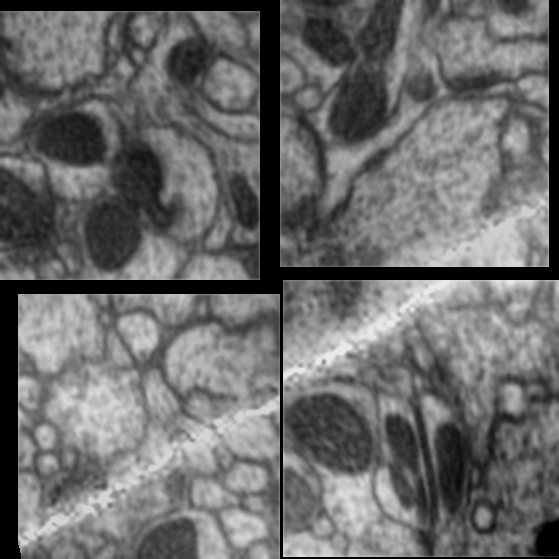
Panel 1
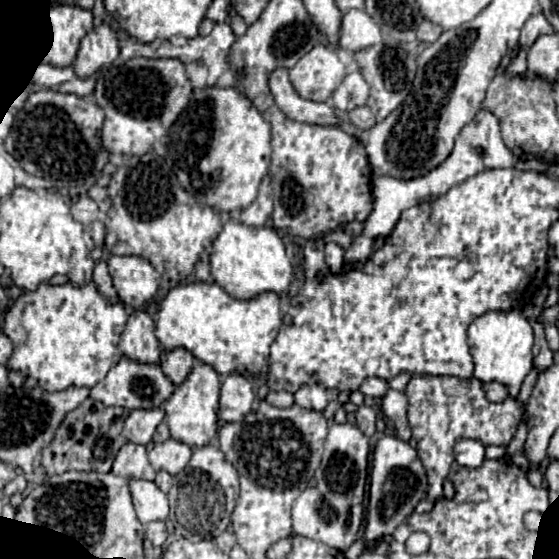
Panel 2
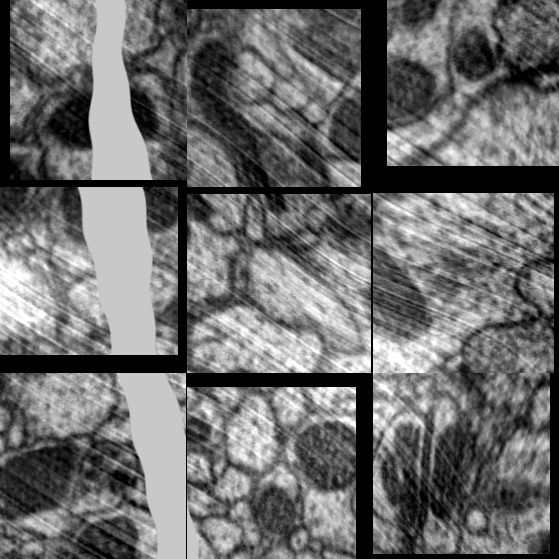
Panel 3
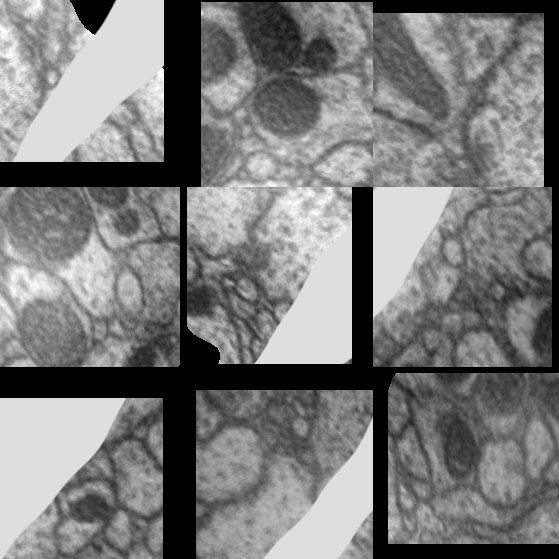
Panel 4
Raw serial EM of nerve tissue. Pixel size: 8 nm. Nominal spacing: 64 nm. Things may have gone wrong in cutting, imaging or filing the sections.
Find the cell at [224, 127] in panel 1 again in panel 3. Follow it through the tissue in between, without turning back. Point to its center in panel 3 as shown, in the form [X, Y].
[266, 118]

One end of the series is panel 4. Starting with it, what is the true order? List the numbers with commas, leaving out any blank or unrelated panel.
4, 2, 1, 3

